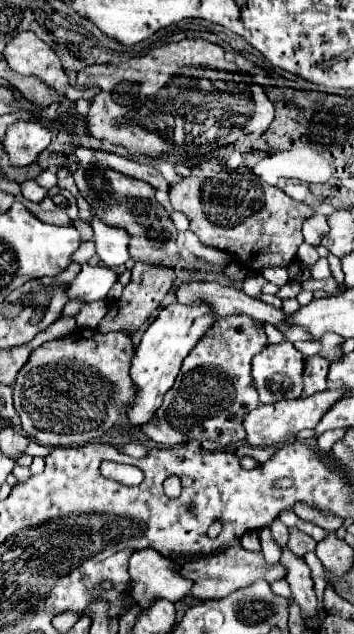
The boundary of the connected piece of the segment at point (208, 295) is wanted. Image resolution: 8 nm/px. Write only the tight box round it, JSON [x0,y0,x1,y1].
[173,281,311,343]

